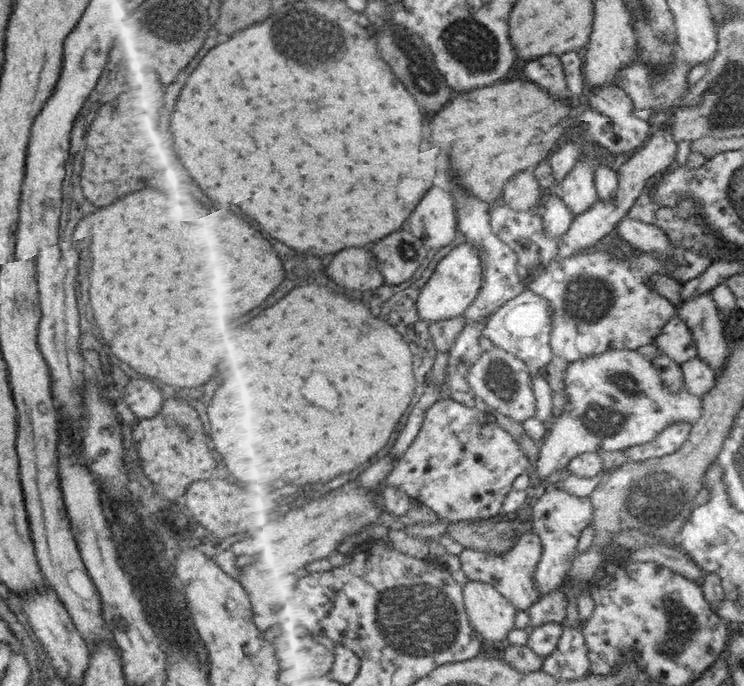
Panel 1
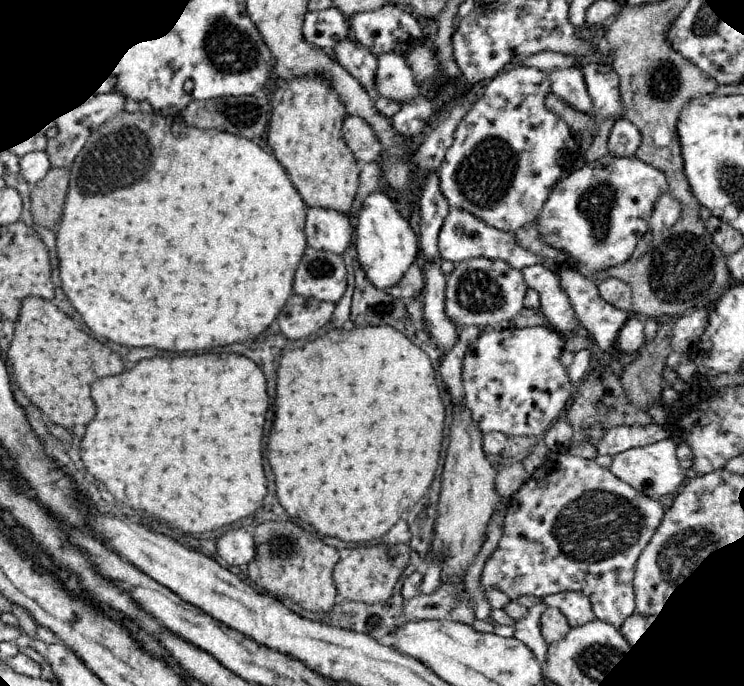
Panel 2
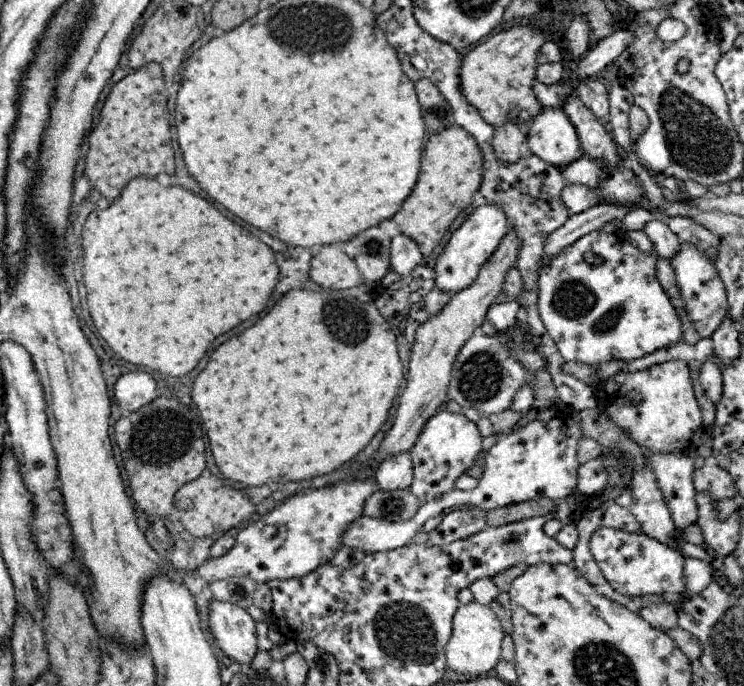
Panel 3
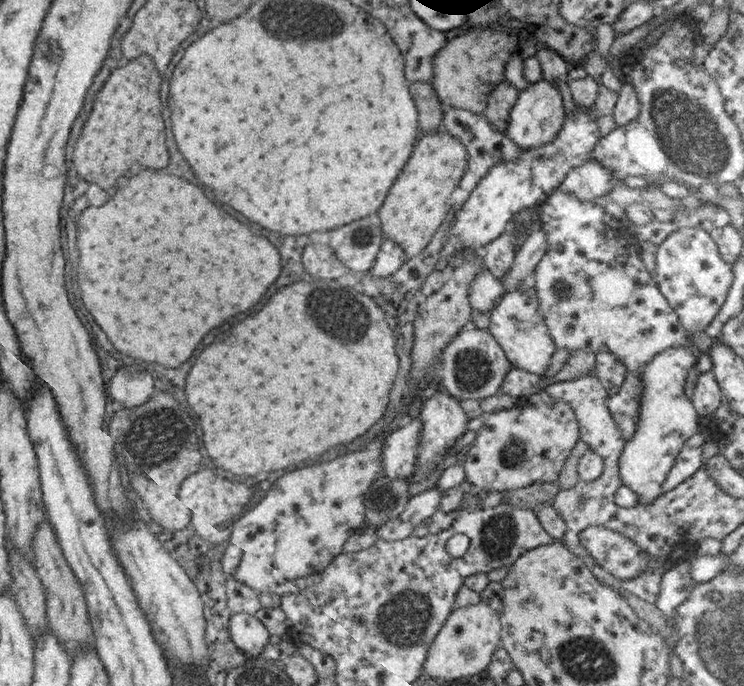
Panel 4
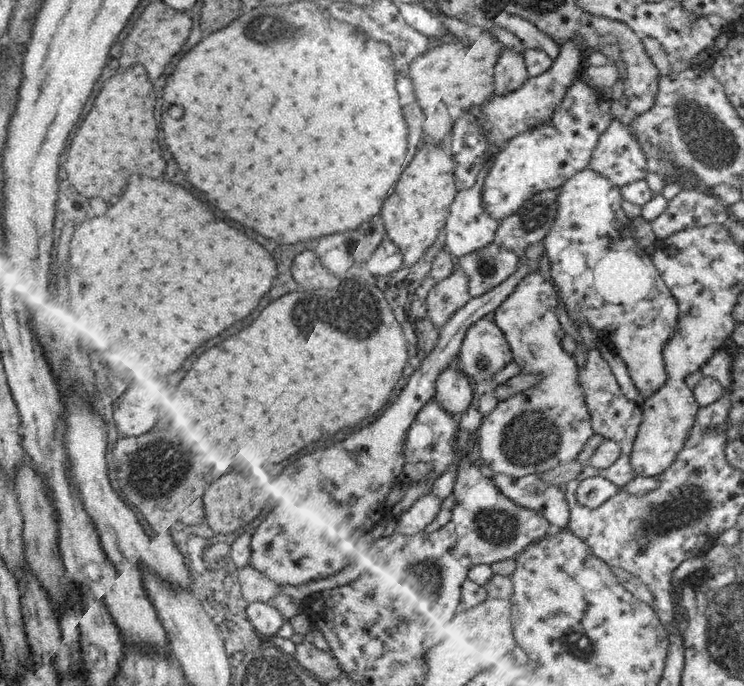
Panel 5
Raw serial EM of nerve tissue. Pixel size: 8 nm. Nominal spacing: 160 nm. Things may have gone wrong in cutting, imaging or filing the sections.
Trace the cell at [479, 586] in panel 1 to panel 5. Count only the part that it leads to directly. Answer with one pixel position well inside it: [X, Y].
[484, 634]

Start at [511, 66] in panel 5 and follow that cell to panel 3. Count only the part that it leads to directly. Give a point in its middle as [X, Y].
[509, 145]

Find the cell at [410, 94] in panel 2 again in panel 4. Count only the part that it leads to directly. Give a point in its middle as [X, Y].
[538, 115]

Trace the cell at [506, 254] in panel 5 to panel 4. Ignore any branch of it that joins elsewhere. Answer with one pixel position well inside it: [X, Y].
[487, 291]

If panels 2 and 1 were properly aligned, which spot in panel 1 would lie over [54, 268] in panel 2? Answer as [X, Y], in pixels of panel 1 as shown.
[186, 62]

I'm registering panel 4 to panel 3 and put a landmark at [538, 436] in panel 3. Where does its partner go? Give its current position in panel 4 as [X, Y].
[531, 429]

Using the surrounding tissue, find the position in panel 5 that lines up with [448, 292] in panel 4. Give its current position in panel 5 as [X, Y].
[455, 284]

